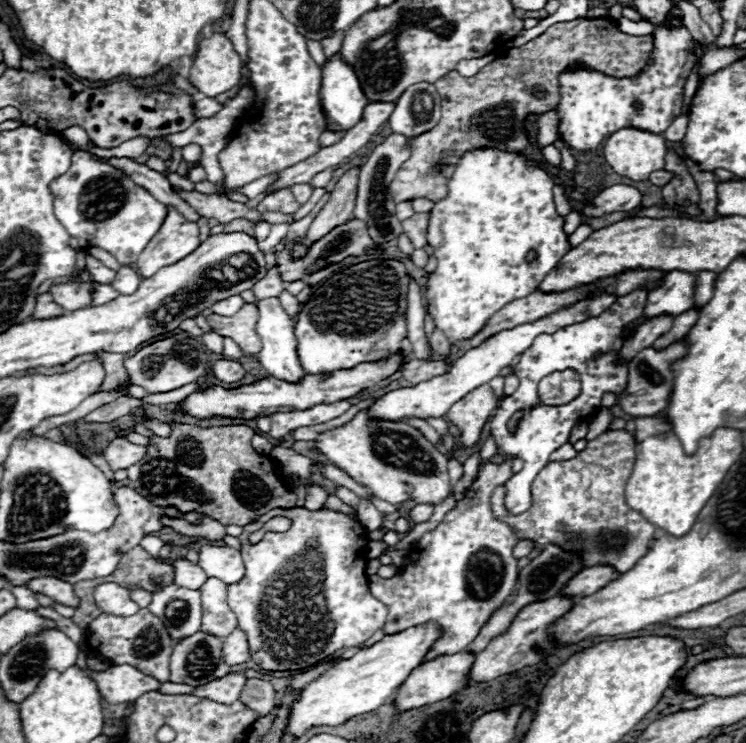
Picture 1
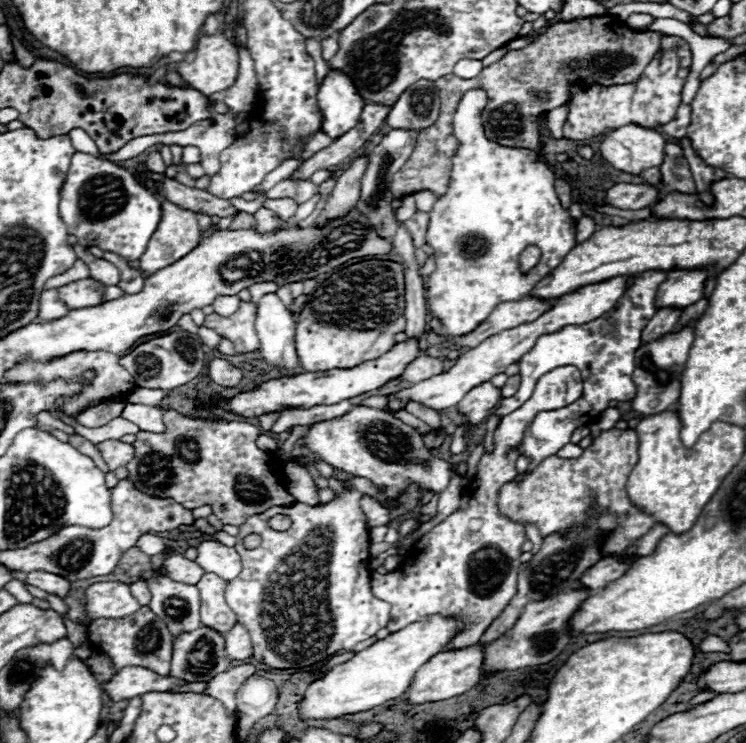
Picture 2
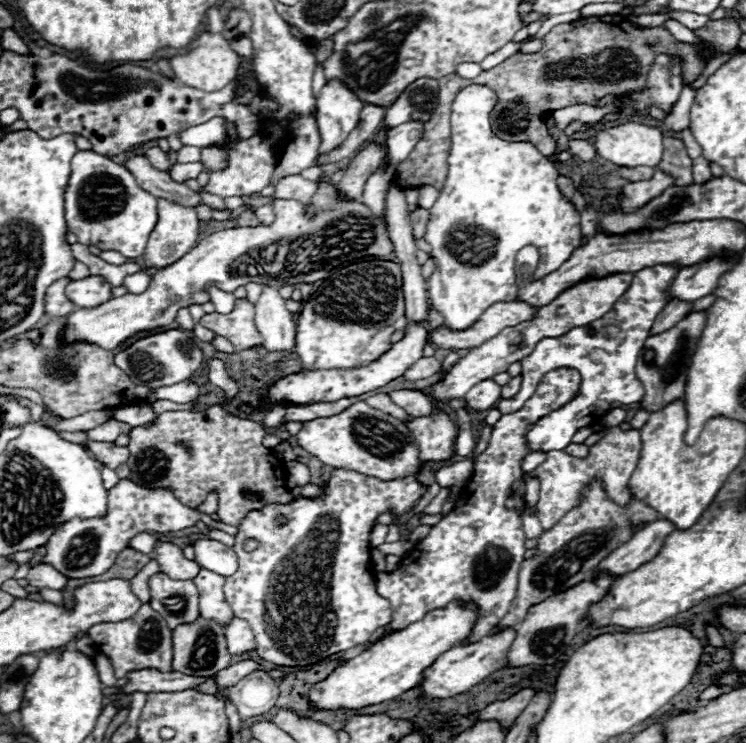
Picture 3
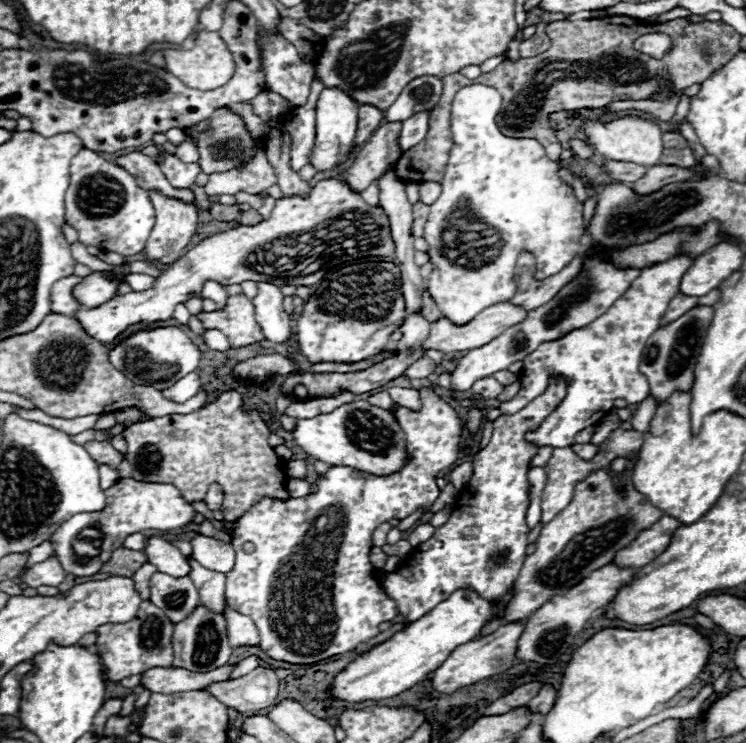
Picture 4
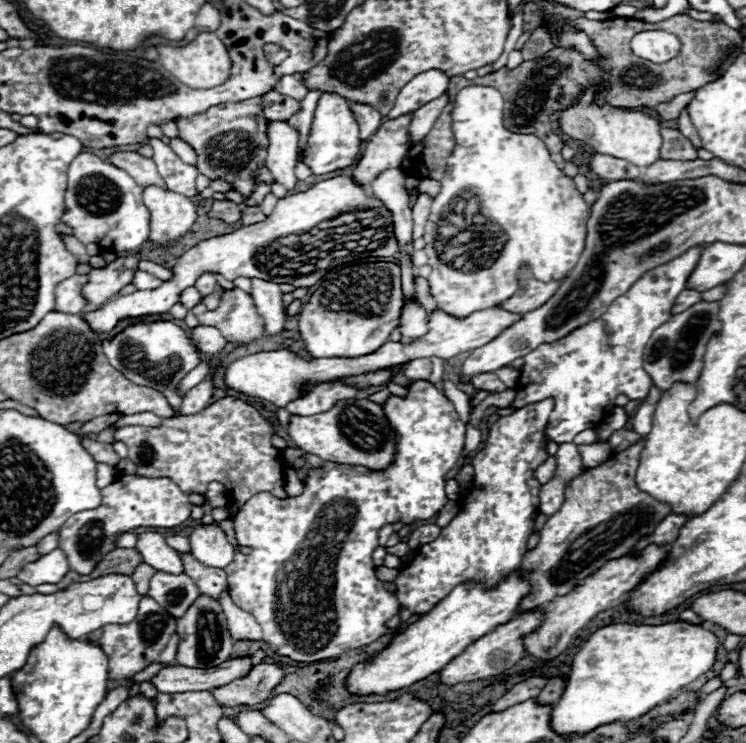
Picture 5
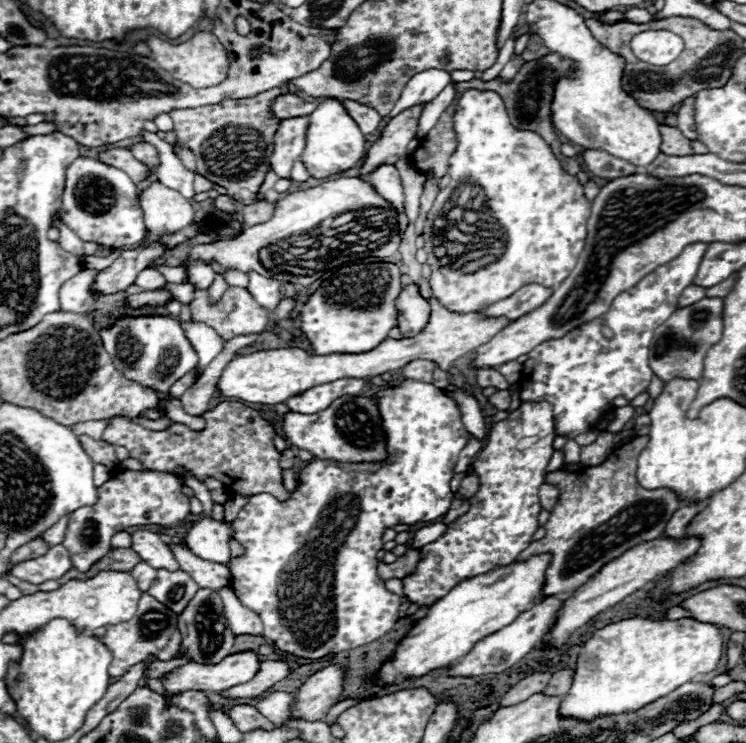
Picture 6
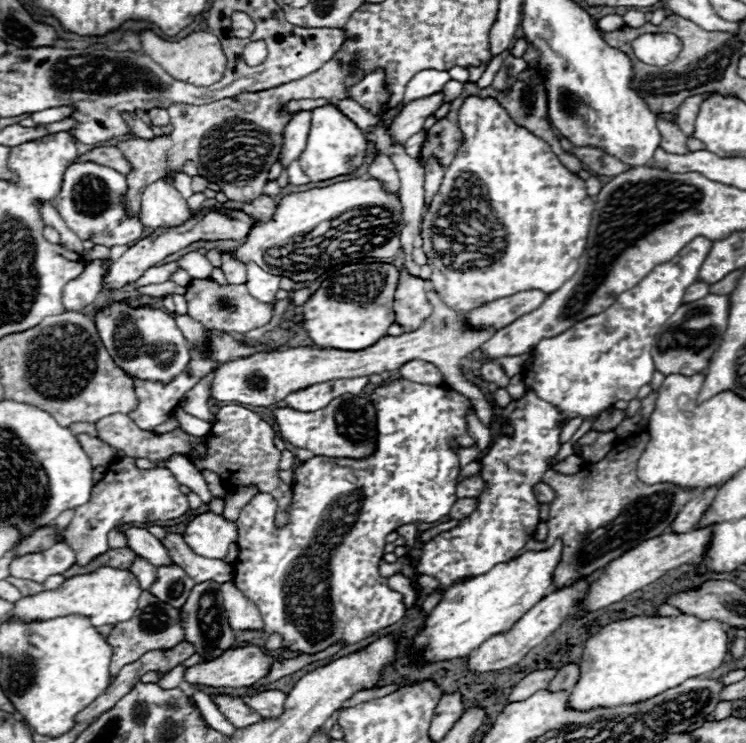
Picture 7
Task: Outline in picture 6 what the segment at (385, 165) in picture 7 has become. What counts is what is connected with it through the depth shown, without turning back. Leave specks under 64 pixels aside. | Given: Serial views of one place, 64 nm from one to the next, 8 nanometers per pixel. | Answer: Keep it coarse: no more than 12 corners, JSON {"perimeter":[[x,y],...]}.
{"perimeter":[[394,166],[374,170],[368,184],[398,214],[400,234],[408,228],[404,186]]}

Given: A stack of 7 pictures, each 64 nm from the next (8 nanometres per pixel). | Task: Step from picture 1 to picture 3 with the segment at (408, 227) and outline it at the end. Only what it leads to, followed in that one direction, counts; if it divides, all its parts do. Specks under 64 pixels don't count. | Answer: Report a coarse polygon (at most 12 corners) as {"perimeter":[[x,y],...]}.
{"perimeter":[[414,210],[410,216],[412,234],[416,240],[424,238],[428,212]]}

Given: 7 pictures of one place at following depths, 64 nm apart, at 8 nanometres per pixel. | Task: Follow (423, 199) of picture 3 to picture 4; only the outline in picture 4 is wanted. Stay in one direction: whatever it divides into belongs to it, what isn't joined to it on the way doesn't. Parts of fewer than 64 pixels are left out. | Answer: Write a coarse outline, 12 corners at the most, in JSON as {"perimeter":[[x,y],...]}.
{"perimeter":[[436,182],[420,184],[420,202],[430,206],[440,196]]}

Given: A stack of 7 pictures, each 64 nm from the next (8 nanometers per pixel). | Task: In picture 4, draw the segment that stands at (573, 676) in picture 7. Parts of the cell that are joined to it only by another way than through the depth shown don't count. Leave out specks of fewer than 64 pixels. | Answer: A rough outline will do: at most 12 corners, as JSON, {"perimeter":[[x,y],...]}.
{"perimeter":[[542,686],[528,710],[546,714],[554,706],[556,690]]}

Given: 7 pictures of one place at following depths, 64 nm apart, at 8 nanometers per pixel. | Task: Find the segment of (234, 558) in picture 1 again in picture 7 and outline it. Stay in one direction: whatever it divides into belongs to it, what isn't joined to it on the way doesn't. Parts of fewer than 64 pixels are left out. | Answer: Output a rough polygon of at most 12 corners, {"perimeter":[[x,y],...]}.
{"perimeter":[[212,512],[186,526],[184,542],[198,556],[224,560],[236,524]]}

